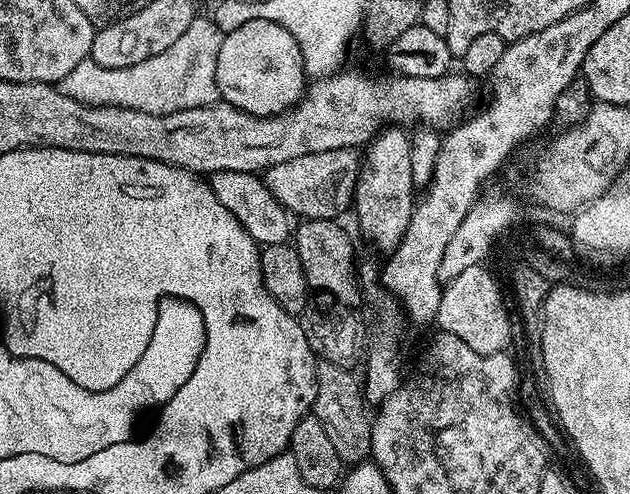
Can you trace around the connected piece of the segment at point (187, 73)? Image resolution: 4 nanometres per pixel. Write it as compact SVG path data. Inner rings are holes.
M196 16L189 30L185 30L185 34L169 46L169 50L161 50L161 54L145 58L145 62L137 62L137 66L109 70L105 66L97 66L97 62L88 58L81 62L81 66L75 67L73 74L65 74L57 87L82 104L117 106L158 116L214 104L220 99L217 54L225 33L215 25L214 19L207 17L206 20L205 16Z

